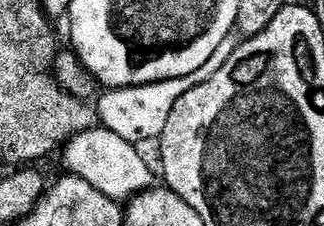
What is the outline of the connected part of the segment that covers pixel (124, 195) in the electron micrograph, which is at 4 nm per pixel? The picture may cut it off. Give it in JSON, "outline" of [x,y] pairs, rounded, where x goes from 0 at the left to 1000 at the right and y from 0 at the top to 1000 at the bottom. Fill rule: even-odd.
{"outline":[[[293,562],[204,628],[185,699],[204,726],[201,761],[281,814],[296,845],[318,854],[343,885],[377,898],[392,881],[451,850],[466,832],[463,748],[451,712],[414,664],[398,624],[370,615],[346,575]]]}

